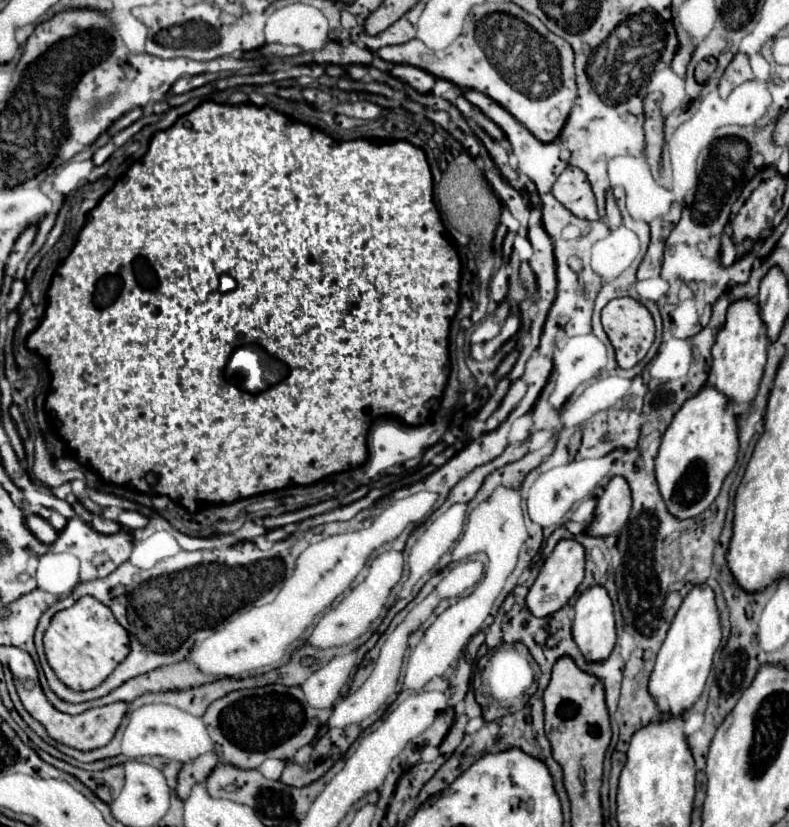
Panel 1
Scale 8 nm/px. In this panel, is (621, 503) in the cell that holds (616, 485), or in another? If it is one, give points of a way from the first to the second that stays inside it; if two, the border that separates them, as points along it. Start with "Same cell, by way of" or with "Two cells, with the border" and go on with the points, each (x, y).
Same cell, by way of (616, 494)

